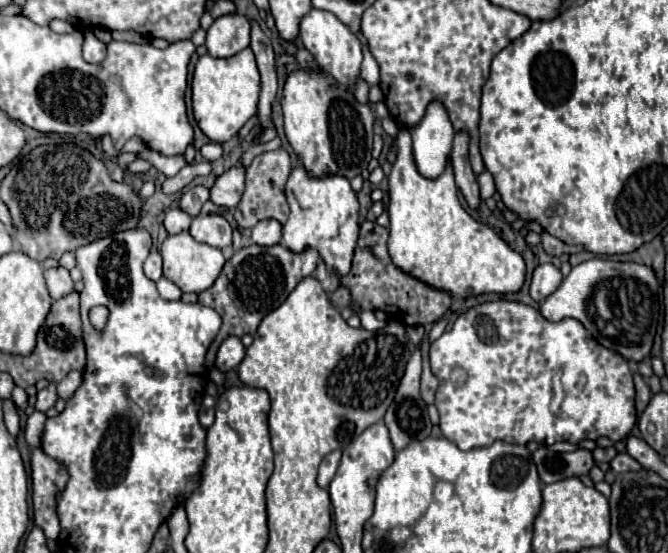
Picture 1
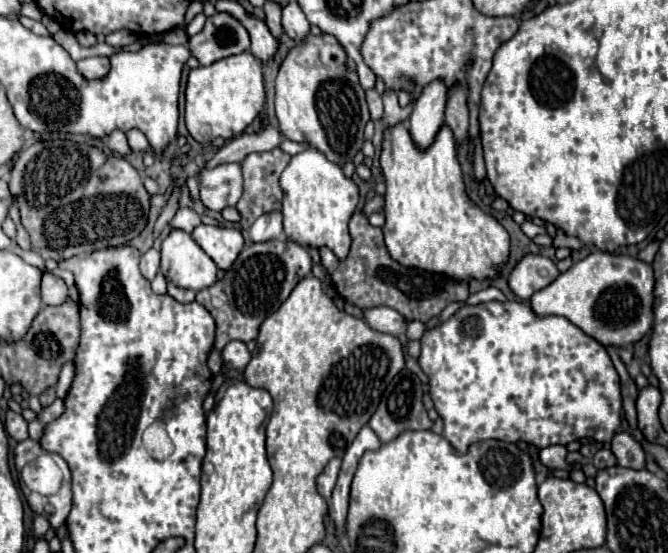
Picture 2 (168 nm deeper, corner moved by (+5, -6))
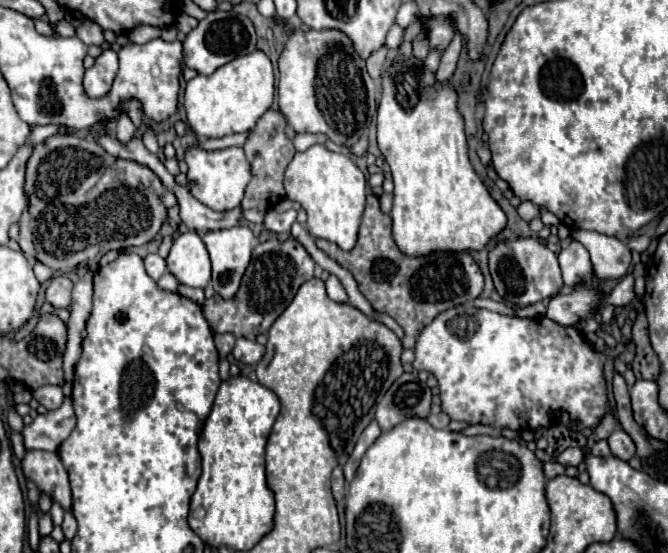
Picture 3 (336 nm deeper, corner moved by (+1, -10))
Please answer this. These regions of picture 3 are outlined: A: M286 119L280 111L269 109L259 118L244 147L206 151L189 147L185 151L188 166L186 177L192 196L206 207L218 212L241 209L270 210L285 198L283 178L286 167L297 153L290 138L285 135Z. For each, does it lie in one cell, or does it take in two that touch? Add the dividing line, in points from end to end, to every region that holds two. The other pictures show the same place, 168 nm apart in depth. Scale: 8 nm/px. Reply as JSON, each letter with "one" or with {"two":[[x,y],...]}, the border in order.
{"A":{"two":[[243,148],[250,178],[240,202],[241,206]]}}

